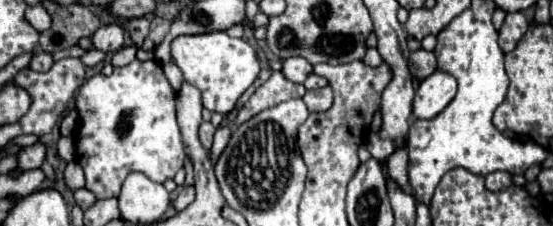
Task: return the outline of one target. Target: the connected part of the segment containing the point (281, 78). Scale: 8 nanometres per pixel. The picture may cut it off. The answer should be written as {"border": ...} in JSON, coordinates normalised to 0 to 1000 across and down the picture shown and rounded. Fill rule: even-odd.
{"border":[[[501,314],[472,385],[465,385],[465,403],[454,420],[454,438],[432,482],[425,544],[436,553],[447,527],[454,527],[458,509],[472,500],[476,482],[497,473],[497,465],[505,465],[512,447],[523,447],[530,429],[548,429],[548,420],[552,420],[548,376],[515,350],[515,332],[508,314]]]}

